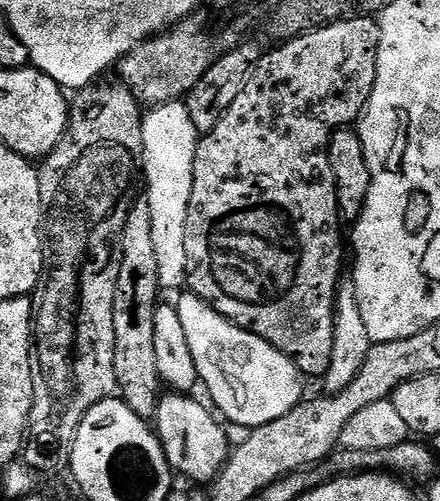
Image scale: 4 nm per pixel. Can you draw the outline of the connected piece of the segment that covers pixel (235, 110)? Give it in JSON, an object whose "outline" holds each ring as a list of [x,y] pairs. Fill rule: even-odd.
{"outline":[[[358,16],[333,22],[330,26],[320,26],[298,38],[282,41],[273,51],[266,53],[256,63],[251,80],[235,104],[215,124],[213,131],[204,135],[197,143],[195,168],[193,169],[193,187],[191,204],[187,216],[187,286],[192,293],[198,294],[203,301],[211,304],[219,316],[231,320],[239,328],[267,340],[283,356],[287,356],[300,368],[302,375],[325,375],[331,368],[331,350],[335,348],[335,312],[337,311],[337,291],[343,281],[341,269],[347,266],[347,242],[341,239],[343,219],[337,206],[337,186],[333,182],[333,169],[329,166],[329,137],[336,130],[352,127],[365,113],[375,88],[377,71],[377,45],[381,35],[381,24],[376,17]]]}

